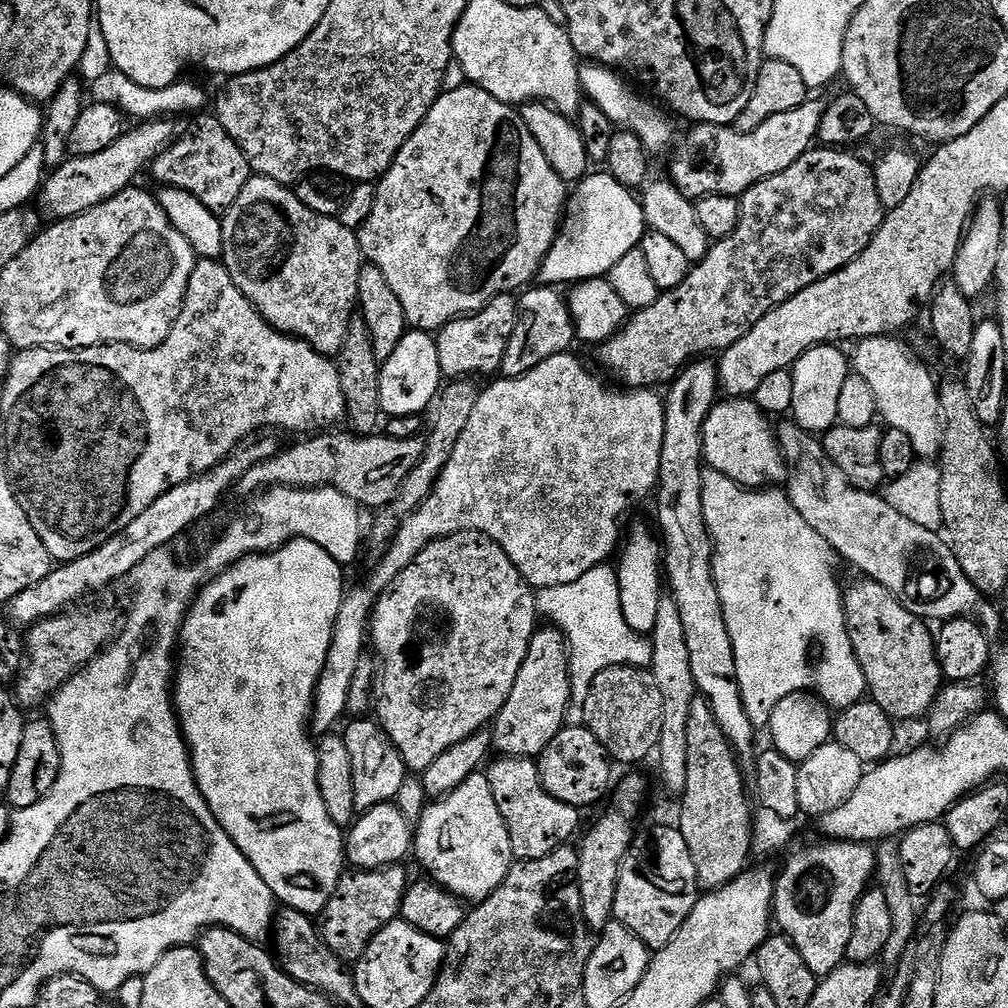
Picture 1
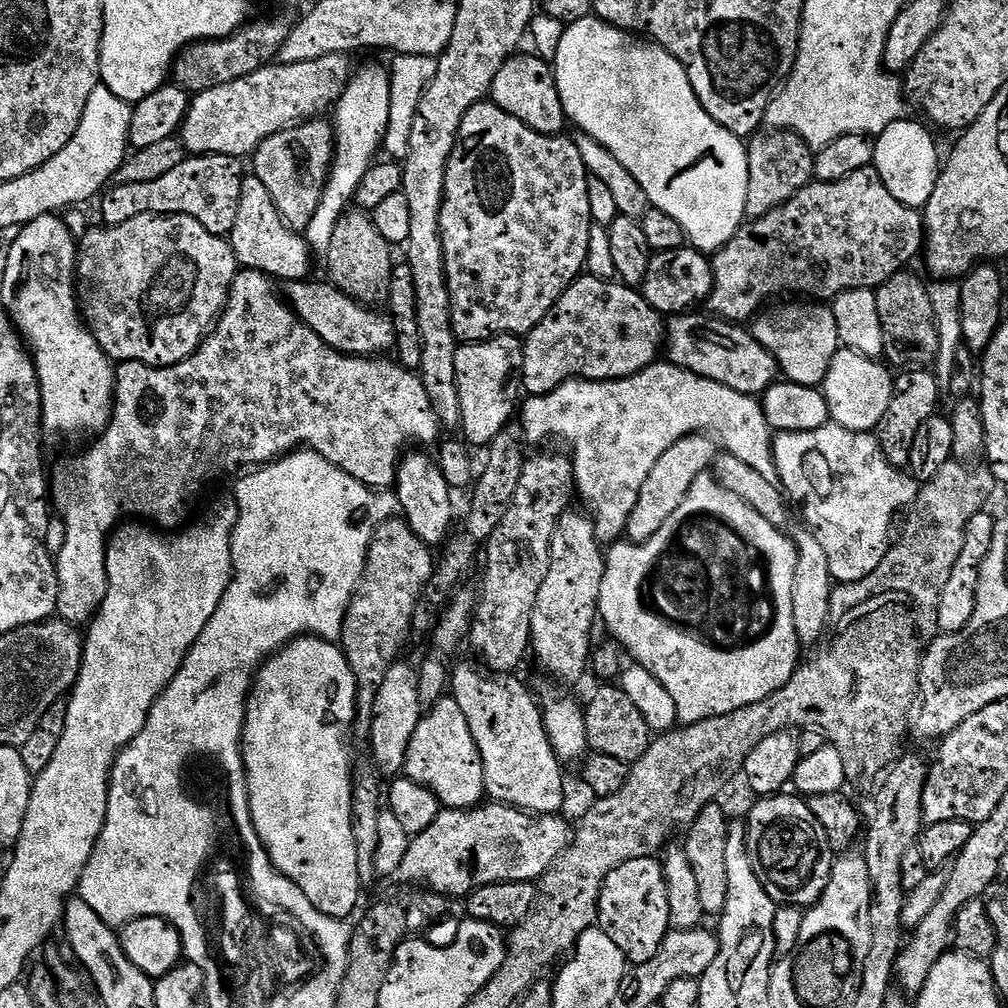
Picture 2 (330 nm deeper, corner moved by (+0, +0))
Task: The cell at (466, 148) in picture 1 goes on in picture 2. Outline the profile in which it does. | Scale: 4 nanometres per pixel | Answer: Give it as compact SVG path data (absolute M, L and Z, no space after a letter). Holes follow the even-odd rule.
M491 102L475 104L462 118L460 136L456 140L454 150L448 159L446 166L446 186L444 187L444 201L440 211L440 233L442 234L442 250L448 289L450 290L450 302L452 303L452 325L457 341L471 342L473 340L488 340L491 336L519 336L528 335L546 314L562 298L562 294L585 271L588 263L588 251L590 250L590 234L593 230L592 215L590 214L590 194L588 193L588 167L582 162L582 154L578 154L578 146L575 139L567 135L547 136L541 132L530 130L514 114L506 114L498 105Z

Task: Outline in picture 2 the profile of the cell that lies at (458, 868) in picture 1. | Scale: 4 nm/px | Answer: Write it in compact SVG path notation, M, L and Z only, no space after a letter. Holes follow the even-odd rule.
M440 700L421 715L418 730L410 738L410 750L406 750L403 775L426 786L444 808L475 808L485 799L482 754L456 700Z

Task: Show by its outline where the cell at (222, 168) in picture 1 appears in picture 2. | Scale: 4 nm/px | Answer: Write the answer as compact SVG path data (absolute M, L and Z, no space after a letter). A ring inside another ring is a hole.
M192 154L182 162L182 166L174 166L174 170L170 170L170 174L166 174L163 178L154 178L154 182L113 183L98 200L100 216L104 219L101 221L105 225L111 226L130 222L130 218L138 218L142 214L181 215L202 222L202 226L206 226L206 230L210 230L210 234L225 238L231 237L234 221L238 218L238 202L242 198L242 182L246 175L246 168L244 169L240 164L243 163L234 156L198 156Z

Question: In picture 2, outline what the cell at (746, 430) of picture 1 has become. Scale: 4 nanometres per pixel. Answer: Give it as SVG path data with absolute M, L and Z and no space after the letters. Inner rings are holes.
M831 422L818 430L781 432L773 439L772 449L780 475L779 485L791 499L793 496L800 500L804 507L805 522L813 528L809 529L814 533L822 550L826 550L826 562L830 562L833 581L836 584L849 584L874 574L874 570L878 570L882 558L886 558L894 543L892 523L895 522L896 515L898 520L901 513L911 509L916 503L917 481L907 471L895 468L888 461L872 432L846 430Z

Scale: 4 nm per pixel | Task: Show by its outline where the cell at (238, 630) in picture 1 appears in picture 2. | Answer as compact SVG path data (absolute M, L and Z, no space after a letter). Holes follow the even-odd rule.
M299 636L291 640L286 647L280 649L275 656L268 657L256 673L252 691L248 698L248 712L244 715L244 738L242 751L244 754L244 769L248 779L248 797L252 807L252 822L260 841L264 843L264 850L268 853L271 867L279 870L285 878L296 884L310 902L322 914L332 916L336 920L344 920L356 908L360 900L360 879L362 873L358 862L358 850L354 842L354 826L352 825L352 774L354 763L348 753L348 736L353 735L356 723L356 679L350 670L350 662L344 657L344 649L339 643L320 639L319 636Z

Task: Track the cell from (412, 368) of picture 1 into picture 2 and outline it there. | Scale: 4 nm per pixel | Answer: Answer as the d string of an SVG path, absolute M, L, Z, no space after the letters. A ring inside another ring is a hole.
M412 450L401 459L396 472L394 491L400 499L400 512L408 521L410 530L429 546L443 545L449 539L452 528L452 496L454 489L448 485L439 463L427 456L427 451Z

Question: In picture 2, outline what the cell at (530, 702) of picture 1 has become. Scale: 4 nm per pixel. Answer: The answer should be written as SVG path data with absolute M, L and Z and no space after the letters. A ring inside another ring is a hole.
M565 511L552 539L552 557L546 582L538 590L538 602L534 602L534 622L532 623L532 647L536 660L556 680L580 680L590 668L590 657L594 652L592 627L598 624L600 591L606 563L606 552L596 535L596 526L583 511Z

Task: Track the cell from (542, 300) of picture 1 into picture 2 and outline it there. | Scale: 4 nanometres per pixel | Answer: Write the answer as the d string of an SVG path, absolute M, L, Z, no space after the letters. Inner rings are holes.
M581 275L558 298L550 314L523 337L523 391L528 396L545 396L567 380L621 380L633 376L657 363L665 336L661 313L654 311L635 287Z

